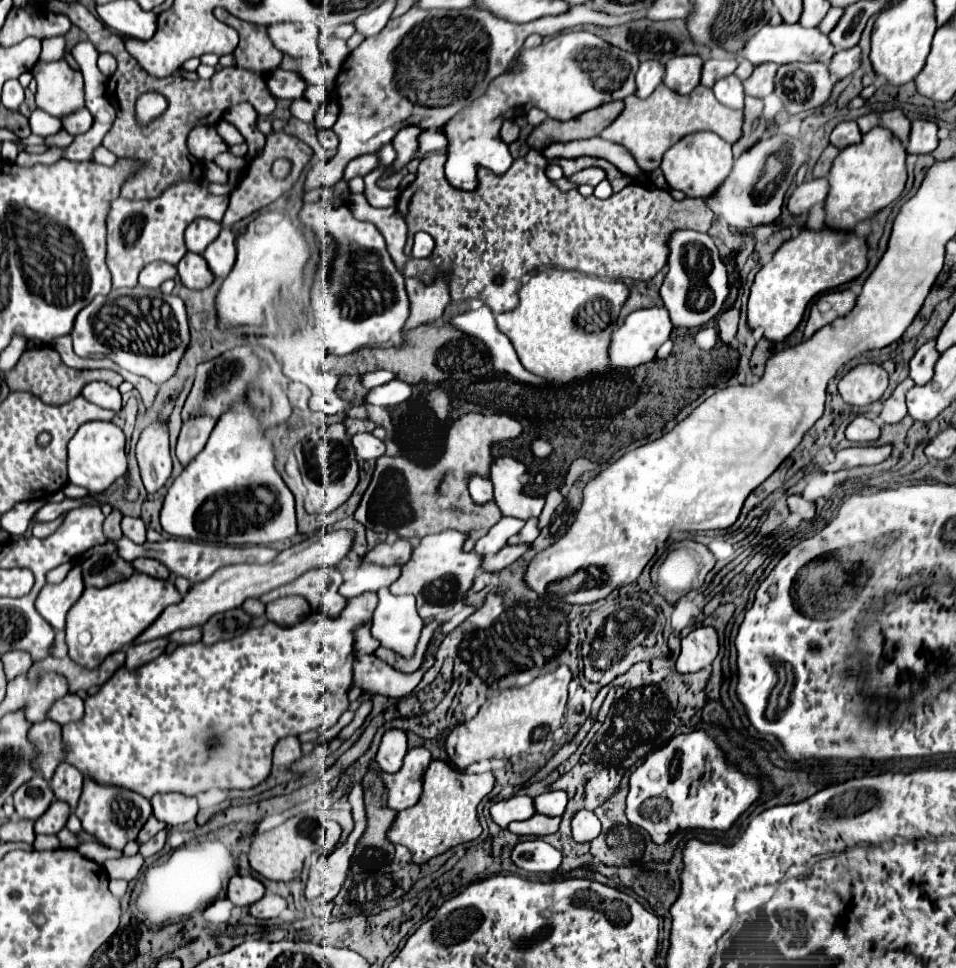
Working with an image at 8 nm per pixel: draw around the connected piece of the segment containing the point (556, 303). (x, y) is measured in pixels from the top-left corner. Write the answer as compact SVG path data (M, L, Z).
M554 268L548 272L534 274L520 288L518 296L520 304L510 312L498 314L496 324L500 332L504 332L512 340L512 346L516 348L516 354L528 372L548 382L570 382L588 376L592 372L600 372L608 366L608 342L618 326L620 310L630 296L630 290L624 282L618 280L602 282L596 276L580 274L576 270Z

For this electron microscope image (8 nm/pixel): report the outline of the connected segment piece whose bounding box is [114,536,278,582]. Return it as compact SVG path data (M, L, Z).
M126 536L114 542L116 552L132 562L136 558L154 558L160 560L174 576L184 576L192 582L202 582L210 578L218 568L228 566L228 564L268 564L278 556L278 550L270 546L210 546L210 544L198 544L198 542L188 542L188 540L160 540L160 542L146 542L146 544L132 544Z

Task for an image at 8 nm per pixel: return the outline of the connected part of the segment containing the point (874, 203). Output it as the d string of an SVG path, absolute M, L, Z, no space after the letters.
M872 128L858 144L852 144L836 156L828 172L830 192L824 202L826 228L848 232L854 226L892 204L906 184L906 150L886 128Z

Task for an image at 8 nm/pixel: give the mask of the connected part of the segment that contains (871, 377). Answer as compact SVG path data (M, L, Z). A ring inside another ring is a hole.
M860 364L852 368L838 384L846 404L866 406L878 402L888 388L888 374L878 364Z

